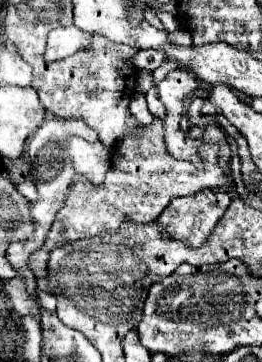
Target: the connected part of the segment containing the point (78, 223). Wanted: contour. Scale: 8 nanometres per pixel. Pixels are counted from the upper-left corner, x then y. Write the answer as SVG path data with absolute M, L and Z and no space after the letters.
M158 117L150 125L132 129L112 147L112 163L100 187L92 187L92 181L86 181L86 177L80 177L70 185L66 201L56 213L56 219L52 223L52 229L48 231L44 245L36 253L32 253L28 261L28 267L32 269L34 277L44 277L50 251L62 243L70 243L82 237L94 237L100 233L114 233L118 225L124 221L124 217L132 217L132 221L138 223L154 221L174 197L192 195L206 187L234 185L234 173L226 173L218 161L220 145L200 145L202 169L198 169L190 161L176 161L174 157L170 157L166 153L162 135L162 121Z

